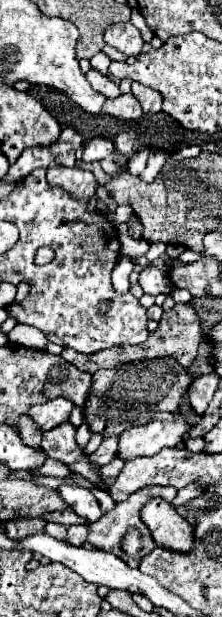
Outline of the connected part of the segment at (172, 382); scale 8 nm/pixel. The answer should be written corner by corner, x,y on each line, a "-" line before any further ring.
173,356
129,362
113,370
99,370
93,374
91,382
91,402
87,402
83,422
89,424
91,432
101,432
107,436
117,436
129,426
147,424
155,412
175,412
181,398
187,394
193,376
185,366
181,366

